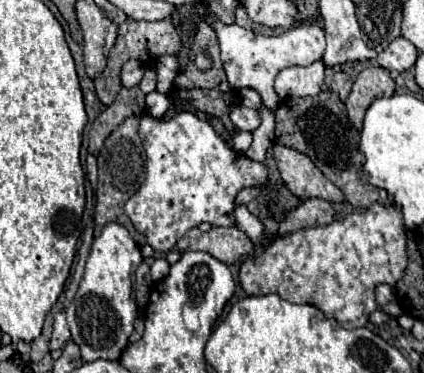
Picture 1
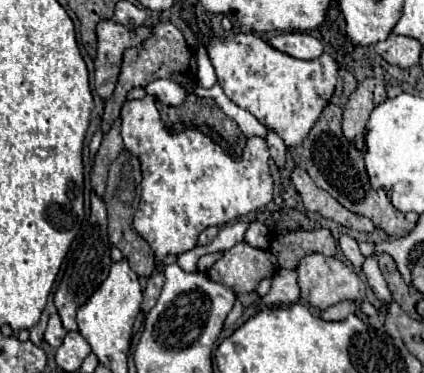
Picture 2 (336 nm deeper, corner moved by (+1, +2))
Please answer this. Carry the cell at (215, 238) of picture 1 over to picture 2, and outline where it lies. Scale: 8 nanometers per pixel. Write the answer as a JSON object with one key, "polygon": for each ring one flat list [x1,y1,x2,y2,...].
{"polygon":[[238,242,234,248,226,250,224,256,208,270,208,276,218,284,234,288,236,294,246,294,254,292,258,282,274,272,276,270,264,250,252,248,246,242]]}

